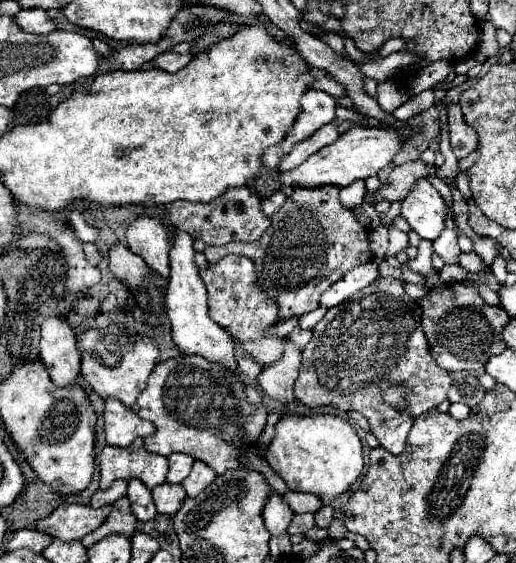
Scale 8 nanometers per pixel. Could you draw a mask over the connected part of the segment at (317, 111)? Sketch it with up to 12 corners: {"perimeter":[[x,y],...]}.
{"perimeter":[[311,89],[289,137],[269,147],[263,165],[279,167],[281,155],[335,119],[335,97]]}

